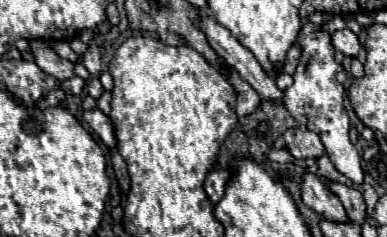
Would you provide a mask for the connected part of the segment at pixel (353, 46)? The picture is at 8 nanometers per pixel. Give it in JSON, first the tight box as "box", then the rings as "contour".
{"box":[332,29,362,57],"contour":[[[342,29],[342,31],[334,31],[332,33],[332,45],[336,47],[336,51],[342,51],[348,57],[356,57],[358,51],[362,49],[358,37],[350,31],[350,29]]]}

